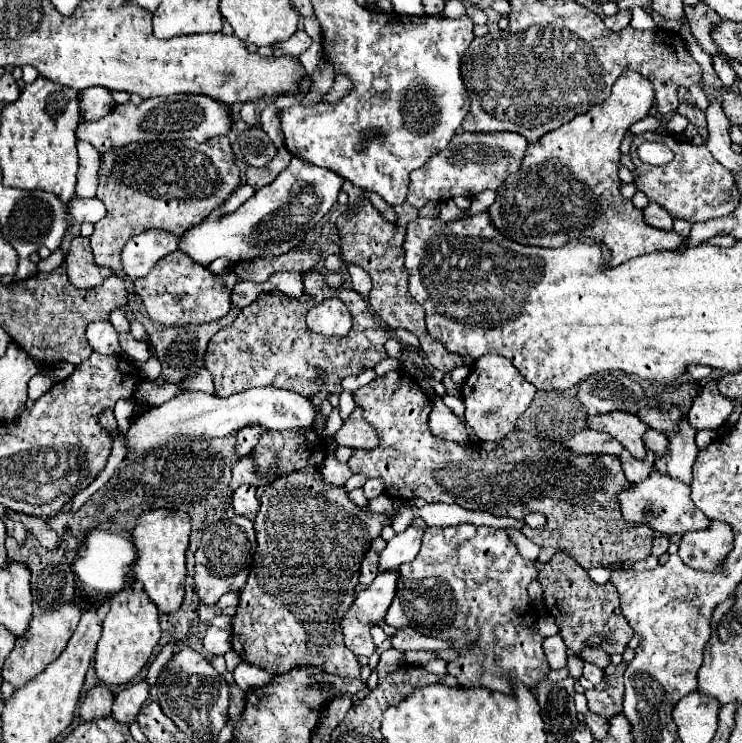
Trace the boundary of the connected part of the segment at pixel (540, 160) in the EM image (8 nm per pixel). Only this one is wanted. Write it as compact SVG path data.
M636 71L620 75L608 101L528 145L520 169L496 189L496 201L488 207L492 225L506 239L536 247L562 247L574 237L596 239L612 253L608 267L654 251L676 249L684 237L648 227L642 211L620 195L620 143L630 125L644 119L652 105L654 89L646 77Z

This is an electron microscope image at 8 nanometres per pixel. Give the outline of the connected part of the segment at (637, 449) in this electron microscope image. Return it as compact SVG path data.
M614 411L608 415L588 417L586 423L590 429L604 431L614 439L618 439L624 445L624 449L636 455L636 459L644 459L646 447L642 435L648 429L648 425L644 425L636 415L628 415L628 411Z

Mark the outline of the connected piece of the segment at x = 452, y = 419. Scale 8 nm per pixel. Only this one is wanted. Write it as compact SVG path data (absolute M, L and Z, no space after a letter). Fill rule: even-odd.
M442 399L434 401L432 413L430 413L430 429L436 437L446 439L446 441L468 443L468 439L470 439L466 425L444 405Z

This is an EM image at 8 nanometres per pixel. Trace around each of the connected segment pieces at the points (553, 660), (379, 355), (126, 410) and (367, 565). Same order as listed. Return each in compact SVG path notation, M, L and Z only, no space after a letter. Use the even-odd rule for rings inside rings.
M552 635L544 639L544 653L548 657L550 669L566 667L566 645L560 635Z
M308 272L304 274L304 297L292 301L286 299L286 295L282 295L280 291L260 293L256 301L252 301L238 313L232 325L220 329L210 339L204 363L214 377L216 395L230 397L252 387L268 385L296 391L300 395L316 395L320 391L320 385L316 383L318 371L324 371L324 387L330 393L340 395L340 383L344 377L356 375L364 369L372 369L376 363L388 357L384 351L384 343L390 339L390 333L372 313L368 313L368 303L364 301L364 297L354 289L330 291L324 286L325 278L321 273ZM330 297L338 297L354 317L350 335L342 339L312 333L306 325L306 313L310 311L310 307ZM268 343L280 345L280 359L266 355Z
M120 399L117 401L113 413L117 421L119 434L124 434L131 426L134 406L131 400Z
M380 537L372 541L370 551L366 553L364 561L362 561L362 569L360 569L360 585L370 585L372 579L378 575L378 559L380 559L380 551L386 547L386 541L382 541Z

